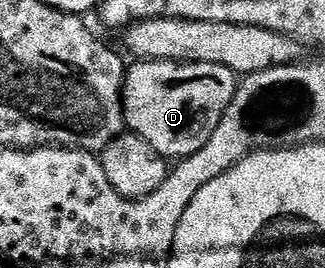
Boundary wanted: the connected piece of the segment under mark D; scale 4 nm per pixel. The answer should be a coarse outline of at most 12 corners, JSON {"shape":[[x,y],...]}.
{"shape":[[140,60],[124,122],[165,158],[193,156],[222,122],[226,66]]}

